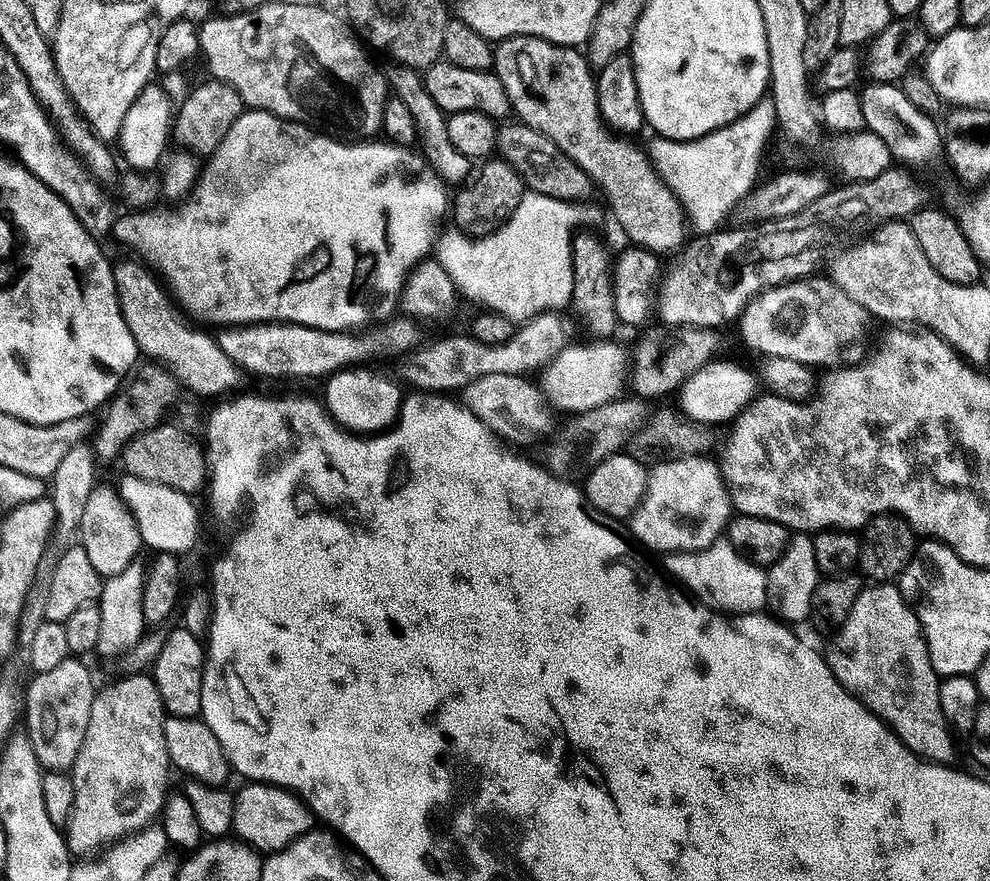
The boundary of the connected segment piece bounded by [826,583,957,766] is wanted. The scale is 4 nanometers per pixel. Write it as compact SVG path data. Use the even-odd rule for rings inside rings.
M895 583L865 587L858 602L854 602L854 610L850 610L850 618L846 618L846 626L842 626L831 640L832 649L826 652L826 659L832 673L849 694L858 698L858 702L869 708L883 724L887 724L915 756L929 760L931 764L952 766L957 763L957 741L948 727L946 714L942 714L942 677L934 670L934 662L930 658L928 643L916 612L908 605L907 598Z

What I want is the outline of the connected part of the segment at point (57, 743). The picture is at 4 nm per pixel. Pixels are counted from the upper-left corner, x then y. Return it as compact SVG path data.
M68 658L60 666L46 673L32 676L32 685L26 688L26 720L28 716L28 741L34 746L34 754L40 767L49 773L67 773L78 762L82 742L86 742L86 730L90 730L90 714L98 685L92 681L92 672L80 658Z

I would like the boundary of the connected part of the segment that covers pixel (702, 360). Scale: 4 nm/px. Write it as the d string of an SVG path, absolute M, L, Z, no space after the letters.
M652 326L631 353L630 388L641 400L655 402L662 396L675 397L694 374L721 355L724 340L715 328L670 328Z

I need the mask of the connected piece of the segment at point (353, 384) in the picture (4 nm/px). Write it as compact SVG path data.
M370 366L345 368L344 371L329 377L328 386L324 390L324 396L322 395L323 403L333 420L341 428L362 436L386 432L393 427L400 419L400 409L406 399L405 389L395 379L392 381L390 377L368 367Z

